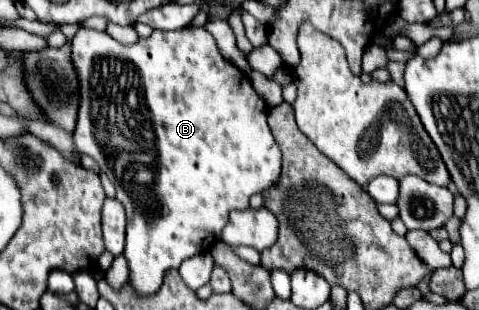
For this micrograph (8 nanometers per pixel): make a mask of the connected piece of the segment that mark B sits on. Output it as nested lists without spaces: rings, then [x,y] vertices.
[[[185,26],[179,30],[153,30],[149,38],[139,38],[131,46],[113,40],[107,32],[81,28],[71,40],[71,64],[79,80],[79,110],[77,110],[77,126],[73,130],[73,144],[79,154],[91,156],[115,184],[117,200],[125,206],[127,212],[127,242],[123,254],[129,262],[129,282],[139,290],[139,294],[153,294],[161,288],[165,270],[179,268],[185,258],[207,252],[213,240],[215,242],[219,240],[231,210],[249,208],[249,198],[253,194],[261,194],[265,188],[279,182],[281,152],[267,124],[267,102],[253,90],[247,76],[235,64],[231,64],[221,56],[215,38],[205,28]]]

